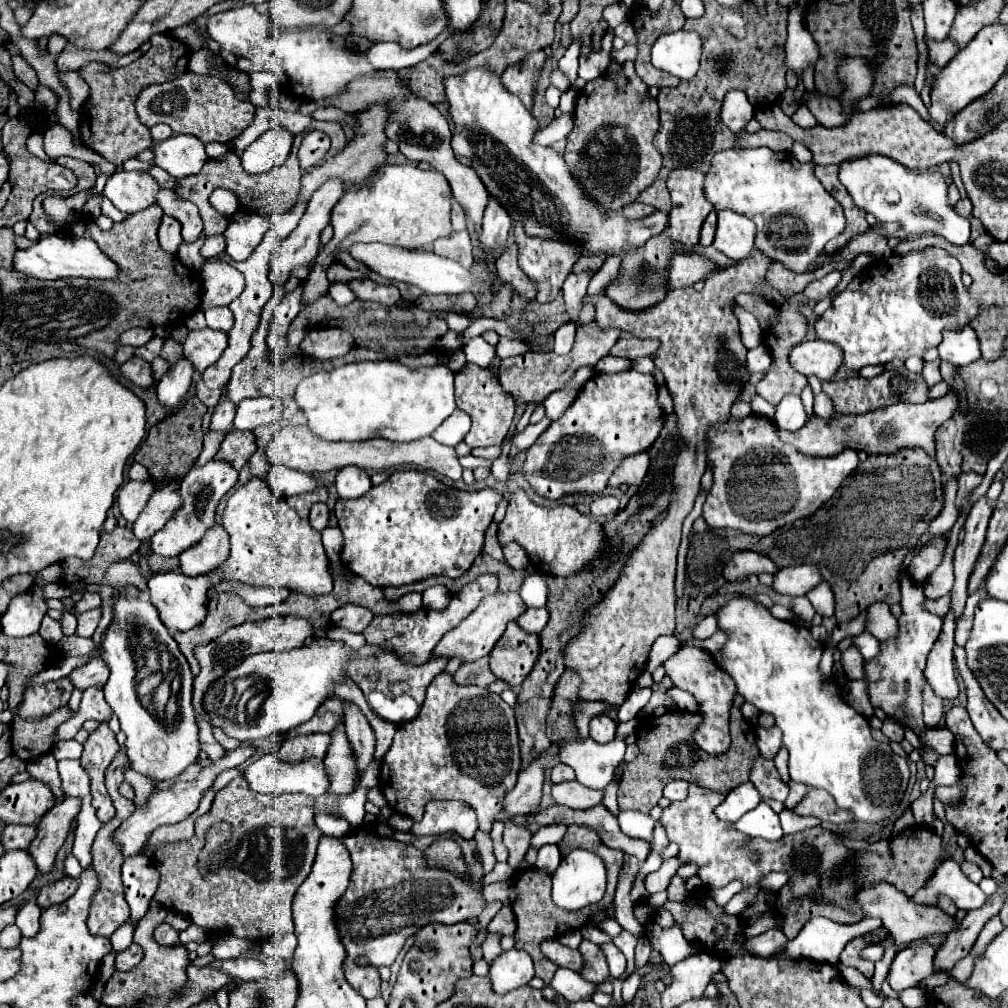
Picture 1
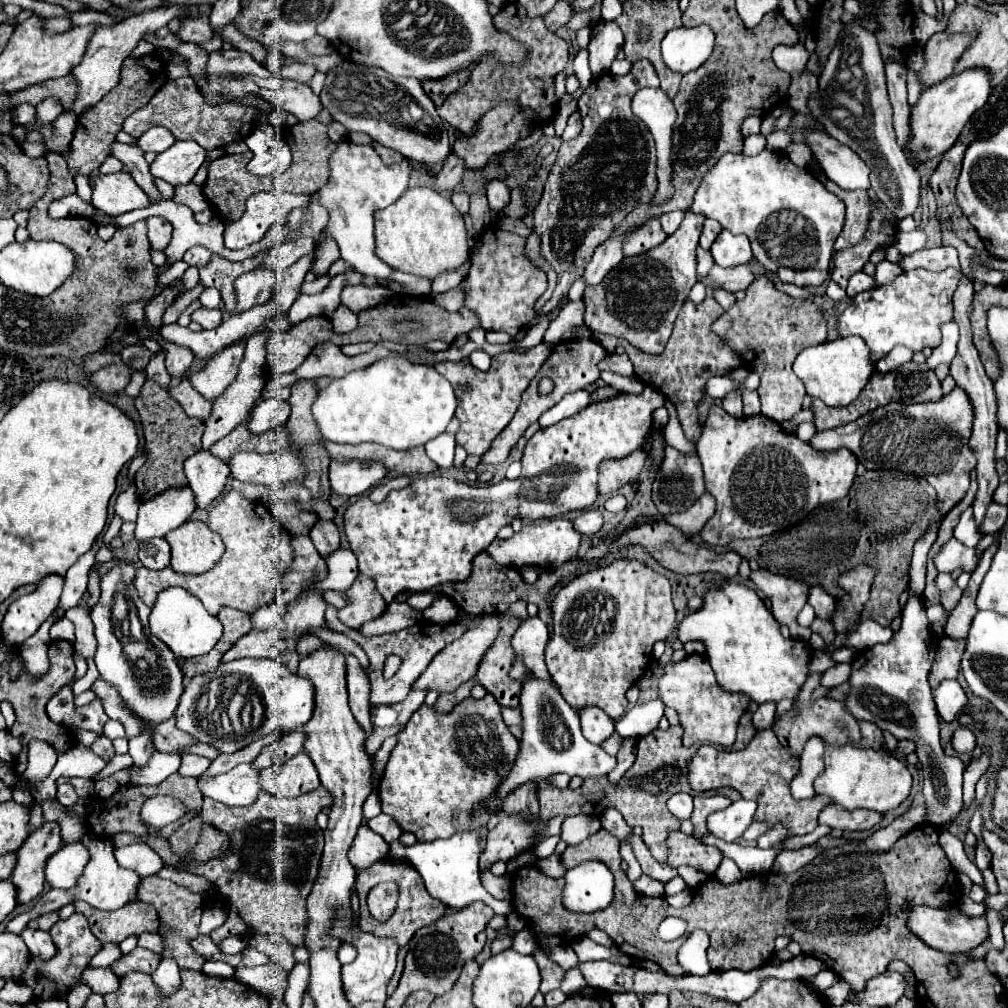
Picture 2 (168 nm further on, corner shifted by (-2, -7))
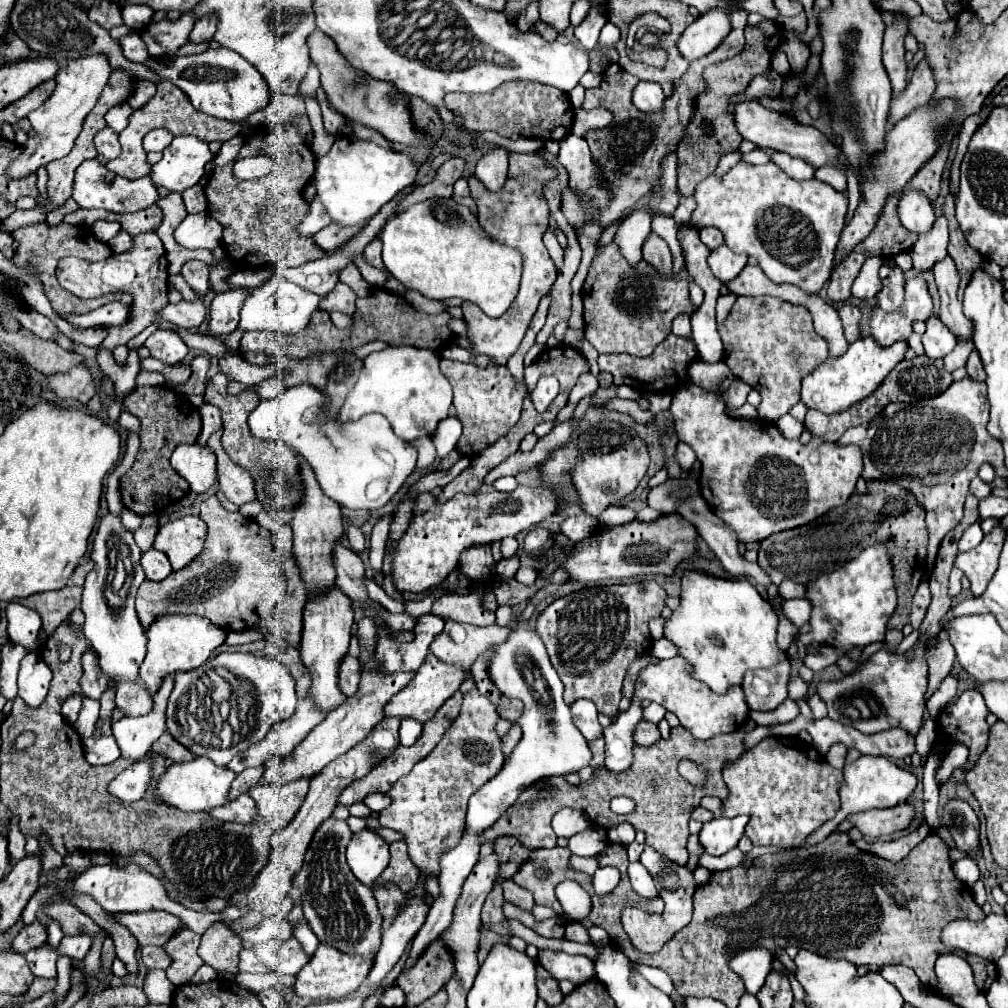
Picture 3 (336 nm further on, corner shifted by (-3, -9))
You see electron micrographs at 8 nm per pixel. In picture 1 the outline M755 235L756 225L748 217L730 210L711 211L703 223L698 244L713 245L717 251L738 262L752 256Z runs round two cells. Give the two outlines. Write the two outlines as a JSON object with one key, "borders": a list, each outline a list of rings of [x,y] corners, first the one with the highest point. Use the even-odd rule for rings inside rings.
{"borders":[[[[723,210],[718,212],[713,247],[720,253],[727,255],[735,262],[752,256],[756,225],[735,211]]],[[[711,211],[711,213],[707,215],[707,218],[703,223],[700,232],[700,240],[698,243],[699,245],[702,245],[703,247],[709,247],[710,245],[712,245],[715,238],[717,222],[718,222],[718,212]]]]}

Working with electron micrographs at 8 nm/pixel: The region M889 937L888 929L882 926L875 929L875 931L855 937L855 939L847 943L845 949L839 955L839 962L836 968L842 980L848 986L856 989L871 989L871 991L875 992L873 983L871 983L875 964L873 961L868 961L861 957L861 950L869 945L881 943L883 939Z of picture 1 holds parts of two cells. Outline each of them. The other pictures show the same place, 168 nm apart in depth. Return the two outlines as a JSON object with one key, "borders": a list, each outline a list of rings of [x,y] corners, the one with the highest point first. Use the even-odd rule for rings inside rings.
{"borders":[[[[885,926],[878,927],[875,931],[855,937],[852,941],[847,943],[841,955],[839,955],[839,964],[853,967],[860,971],[866,979],[872,979],[874,975],[875,964],[873,961],[868,961],[861,957],[861,950],[872,944],[881,943],[883,939],[890,937],[888,929]]],[[[838,963],[836,968],[838,969],[842,980],[844,980],[848,986],[856,989],[871,989],[871,991],[875,992],[872,985],[873,983],[871,983],[871,979],[866,979],[865,976],[860,973],[860,971],[857,971],[857,969],[848,967],[842,963]]]]}

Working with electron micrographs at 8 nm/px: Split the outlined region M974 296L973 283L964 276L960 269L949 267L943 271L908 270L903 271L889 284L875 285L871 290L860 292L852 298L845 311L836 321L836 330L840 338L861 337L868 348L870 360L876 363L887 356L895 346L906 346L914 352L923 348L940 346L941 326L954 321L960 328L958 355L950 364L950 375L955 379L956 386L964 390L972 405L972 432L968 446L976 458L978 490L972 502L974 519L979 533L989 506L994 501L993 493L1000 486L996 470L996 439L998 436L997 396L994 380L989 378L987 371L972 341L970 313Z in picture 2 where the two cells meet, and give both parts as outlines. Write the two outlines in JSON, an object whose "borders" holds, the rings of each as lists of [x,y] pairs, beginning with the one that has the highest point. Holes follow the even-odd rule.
{"borders":[[[[953,267],[943,271],[903,271],[889,284],[875,285],[871,290],[855,295],[852,304],[837,318],[838,335],[840,338],[861,337],[874,363],[899,345],[910,348],[913,353],[928,346],[936,348],[942,341],[942,324],[954,321],[953,295],[962,277],[964,273]]],[[[965,276],[962,277],[962,281],[959,281],[959,287],[957,287],[953,295],[954,322],[959,325],[961,337],[958,343],[958,355],[950,364],[950,375],[955,379],[956,386],[963,389],[964,393],[967,394],[968,401],[970,401],[972,405],[972,413],[974,413],[974,419],[972,419],[972,432],[970,434],[968,446],[976,458],[975,470],[977,471],[976,482],[978,483],[978,490],[972,502],[972,507],[976,526],[979,527],[979,533],[982,533],[981,527],[983,519],[985,519],[986,512],[994,501],[993,493],[995,493],[995,489],[1000,486],[995,459],[996,439],[999,427],[994,380],[989,378],[987,371],[980,361],[978,350],[976,350],[972,341],[972,329],[969,316],[972,310],[973,296],[974,290],[972,281]]]]}

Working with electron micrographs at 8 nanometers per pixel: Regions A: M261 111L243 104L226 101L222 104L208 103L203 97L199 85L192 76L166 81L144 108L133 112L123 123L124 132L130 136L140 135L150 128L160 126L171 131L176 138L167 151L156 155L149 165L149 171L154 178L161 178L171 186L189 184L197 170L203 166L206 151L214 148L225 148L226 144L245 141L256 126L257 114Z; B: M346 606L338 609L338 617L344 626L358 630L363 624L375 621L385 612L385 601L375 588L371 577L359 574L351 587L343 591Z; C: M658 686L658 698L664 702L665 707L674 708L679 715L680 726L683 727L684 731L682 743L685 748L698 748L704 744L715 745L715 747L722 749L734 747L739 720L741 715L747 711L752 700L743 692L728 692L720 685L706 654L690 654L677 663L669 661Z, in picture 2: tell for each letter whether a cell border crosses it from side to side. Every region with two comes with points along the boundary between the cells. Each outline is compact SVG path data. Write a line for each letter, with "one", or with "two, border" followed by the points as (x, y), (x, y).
A: two, border (176, 141), (192, 139), (206, 150)
B: one
C: one

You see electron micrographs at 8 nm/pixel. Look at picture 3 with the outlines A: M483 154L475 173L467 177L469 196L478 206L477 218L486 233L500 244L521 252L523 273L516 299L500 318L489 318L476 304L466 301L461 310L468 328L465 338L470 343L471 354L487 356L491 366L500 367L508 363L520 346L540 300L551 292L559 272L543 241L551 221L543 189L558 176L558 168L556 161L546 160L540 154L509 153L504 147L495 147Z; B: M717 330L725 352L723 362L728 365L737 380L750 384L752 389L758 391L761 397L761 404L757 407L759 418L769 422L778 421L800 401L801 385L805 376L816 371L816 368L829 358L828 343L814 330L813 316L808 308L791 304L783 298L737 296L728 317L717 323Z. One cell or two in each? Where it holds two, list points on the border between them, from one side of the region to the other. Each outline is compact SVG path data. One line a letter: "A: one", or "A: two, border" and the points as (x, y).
A: two, border (509, 153), (506, 177), (499, 188), (492, 190), (487, 187), (475, 173)
B: one

